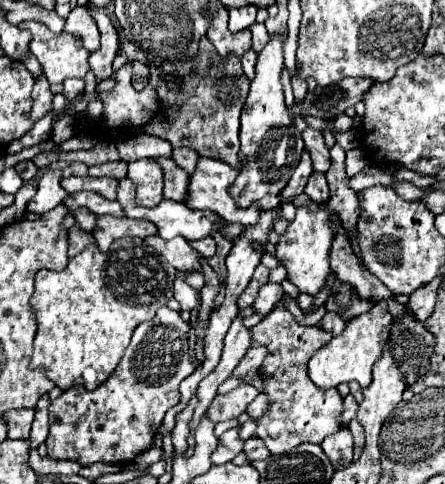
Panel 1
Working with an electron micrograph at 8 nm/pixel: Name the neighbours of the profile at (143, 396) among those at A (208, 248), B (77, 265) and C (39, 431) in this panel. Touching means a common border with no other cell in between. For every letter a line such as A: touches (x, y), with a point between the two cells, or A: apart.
A: apart
B: touches (120, 359)
C: touches (48, 421)

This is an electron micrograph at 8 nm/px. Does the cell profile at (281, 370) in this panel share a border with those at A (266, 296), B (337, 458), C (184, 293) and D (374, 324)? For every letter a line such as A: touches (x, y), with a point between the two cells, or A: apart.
A: touches (274, 309)
B: touches (331, 434)
C: apart
D: touches (307, 369)

